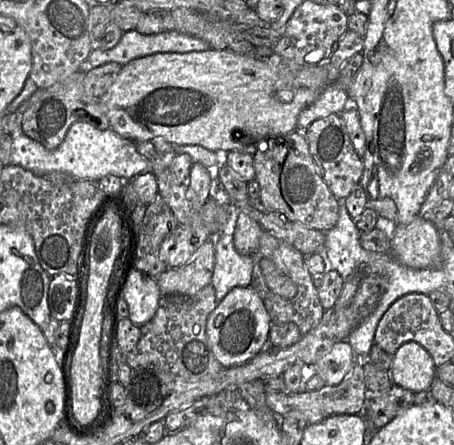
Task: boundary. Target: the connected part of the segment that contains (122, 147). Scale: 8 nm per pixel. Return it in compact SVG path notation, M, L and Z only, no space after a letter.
M74 123L63 142L54 150L48 150L27 137L21 126L14 129L11 137L11 165L20 166L39 176L65 174L73 179L98 181L108 175L134 179L152 170L152 164L139 154L135 142L122 138L111 129L98 130L89 123Z

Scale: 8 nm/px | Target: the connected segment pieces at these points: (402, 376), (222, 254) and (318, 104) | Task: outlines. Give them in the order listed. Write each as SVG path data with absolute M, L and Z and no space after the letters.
M408 342L393 355L389 373L394 385L416 393L429 390L436 369L432 356L423 346Z
M235 214L224 231L215 239L215 266L212 286L217 304L235 287L251 286L253 257L237 252L233 242Z
M328 85L321 95L298 116L296 132L304 135L306 129L314 121L340 114L346 106L349 96L341 85Z

